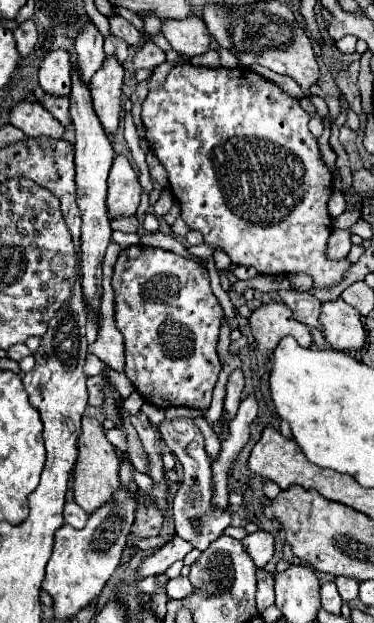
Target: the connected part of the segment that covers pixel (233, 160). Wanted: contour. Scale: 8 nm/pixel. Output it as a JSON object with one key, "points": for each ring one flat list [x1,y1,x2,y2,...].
{"points":[[183,64,169,72,159,90,147,94,141,120,147,130,145,138,165,166,173,196,181,204,181,218,191,230,203,234,205,244,223,250,237,266,253,266,259,274,309,274,315,290,343,282,351,262,327,256,327,240,333,232,327,210,333,172,323,162,319,144,307,128,311,116,295,98,245,66,229,70]]}

